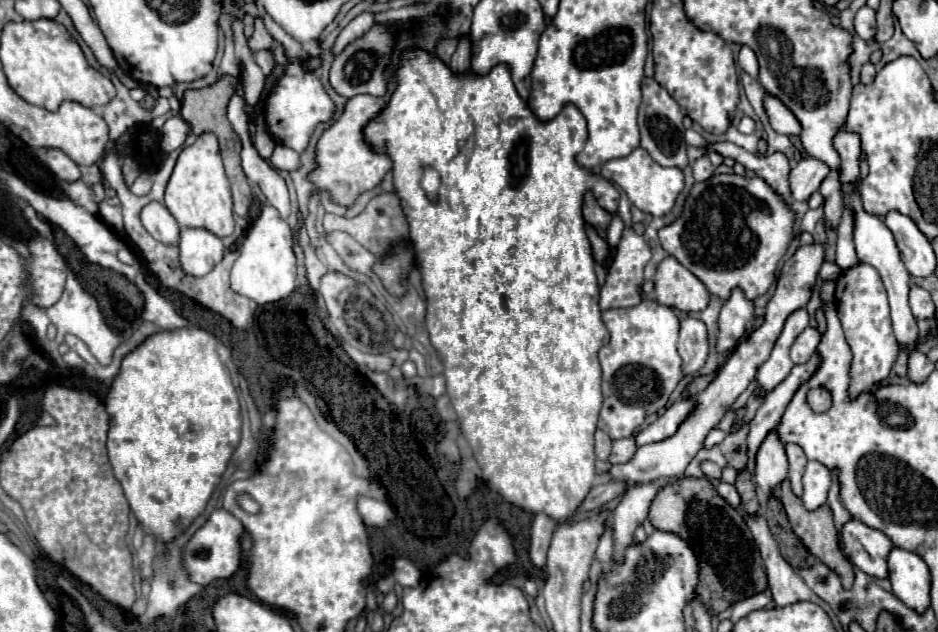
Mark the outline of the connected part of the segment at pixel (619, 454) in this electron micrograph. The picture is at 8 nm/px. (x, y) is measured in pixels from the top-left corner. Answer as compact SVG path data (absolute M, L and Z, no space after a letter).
M634 436L630 438L622 438L622 440L614 440L612 442L612 454L610 454L610 462L612 464L626 464L634 454L636 454L636 440Z

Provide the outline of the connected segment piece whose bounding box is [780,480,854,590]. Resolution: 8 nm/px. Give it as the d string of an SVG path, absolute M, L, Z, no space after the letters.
M784 480L784 482L780 484L780 500L782 500L782 506L784 506L786 514L788 514L788 522L790 522L792 530L794 530L794 534L802 540L802 544L808 548L808 552L814 554L814 556L816 556L822 564L826 564L830 570L834 570L834 572L840 576L842 586L844 586L846 590L850 590L850 586L852 586L852 582L854 582L854 572L852 572L852 564L848 562L848 558L846 558L846 556L842 554L842 550L840 550L838 532L836 532L834 522L832 522L832 510L830 510L828 506L820 506L820 508L814 510L814 512L806 510L804 504L802 504L802 500L792 492L788 480Z

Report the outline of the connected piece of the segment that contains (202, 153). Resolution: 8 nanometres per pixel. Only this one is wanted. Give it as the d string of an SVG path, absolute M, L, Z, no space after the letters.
M212 132L200 134L192 146L180 152L166 186L164 204L178 220L180 228L206 228L220 238L230 236L234 232L230 184L218 150L218 140L216 136L212 136Z

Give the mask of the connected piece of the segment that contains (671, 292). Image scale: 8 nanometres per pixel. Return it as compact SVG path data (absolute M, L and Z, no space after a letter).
M668 256L660 262L654 276L654 288L656 300L662 306L678 308L682 312L700 312L710 300L706 286L674 256Z

